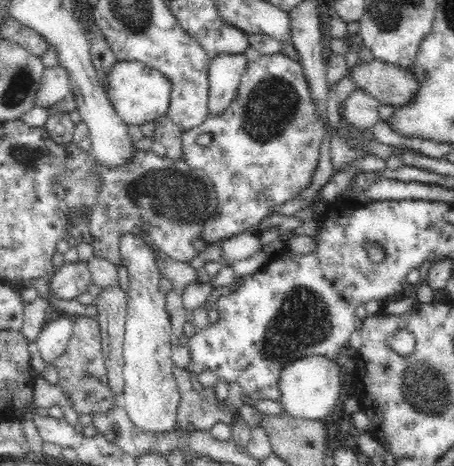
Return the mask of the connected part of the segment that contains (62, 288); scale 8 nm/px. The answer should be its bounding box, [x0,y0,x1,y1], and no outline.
[49,262,93,299]

